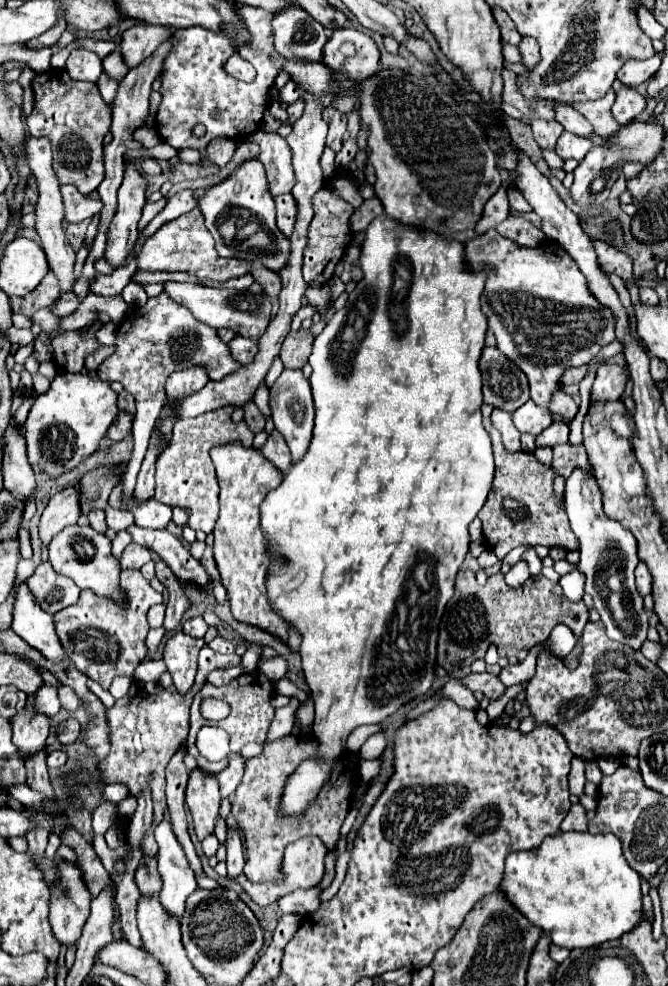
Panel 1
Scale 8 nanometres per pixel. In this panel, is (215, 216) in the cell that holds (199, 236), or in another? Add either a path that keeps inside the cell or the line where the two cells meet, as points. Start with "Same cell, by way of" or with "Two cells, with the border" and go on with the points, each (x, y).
Two cells, with the border (199, 207), (202, 211), (203, 219), (205, 219), (206, 228), (208, 228), (212, 238), (215, 240), (218, 254), (224, 258), (242, 259), (251, 265)

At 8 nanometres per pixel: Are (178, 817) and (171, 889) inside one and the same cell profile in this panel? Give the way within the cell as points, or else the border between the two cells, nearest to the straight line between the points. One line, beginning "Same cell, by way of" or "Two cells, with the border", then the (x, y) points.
Two cells, with the border (171, 822), (171, 827), (174, 829), (176, 838), (182, 845), (183, 851), (186, 853), (187, 863), (190, 863), (191, 871), (195, 872), (195, 876)

